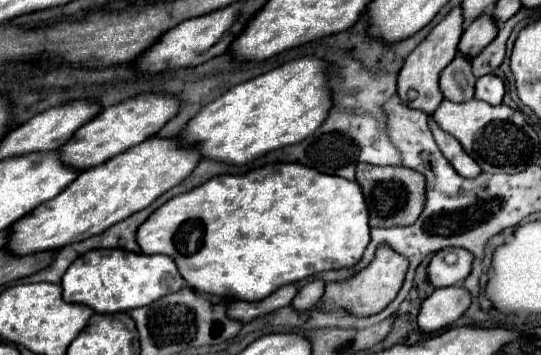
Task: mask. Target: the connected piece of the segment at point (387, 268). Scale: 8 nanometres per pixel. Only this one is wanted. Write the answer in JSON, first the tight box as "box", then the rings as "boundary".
{"box":[319,245,409,317],"boundary":[[[379,245],[377,251],[375,251],[373,261],[365,269],[361,269],[357,275],[345,279],[345,281],[327,283],[325,293],[319,301],[319,309],[331,311],[331,309],[343,307],[349,313],[359,315],[359,317],[379,313],[381,309],[387,307],[387,303],[391,303],[397,297],[407,269],[409,269],[409,261],[405,261],[405,257],[397,255],[393,249],[389,249],[389,245]]]}

